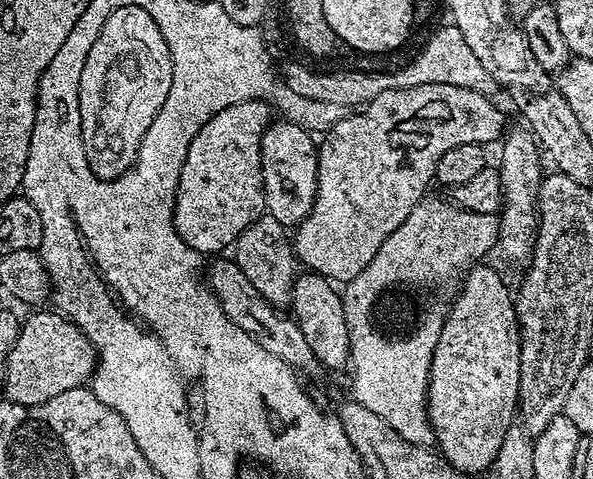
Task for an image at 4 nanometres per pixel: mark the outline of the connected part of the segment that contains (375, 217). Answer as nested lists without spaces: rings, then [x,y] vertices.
[[[425,84],[406,90],[384,90],[384,94],[343,115],[346,116],[343,120],[335,119],[318,144],[318,189],[314,205],[292,236],[297,263],[331,282],[356,278],[356,274],[372,262],[384,238],[388,238],[427,195],[426,187],[432,184],[436,162],[440,162],[443,154],[452,150],[452,146],[490,146],[503,135],[502,112],[494,102],[482,92],[464,86]]]

